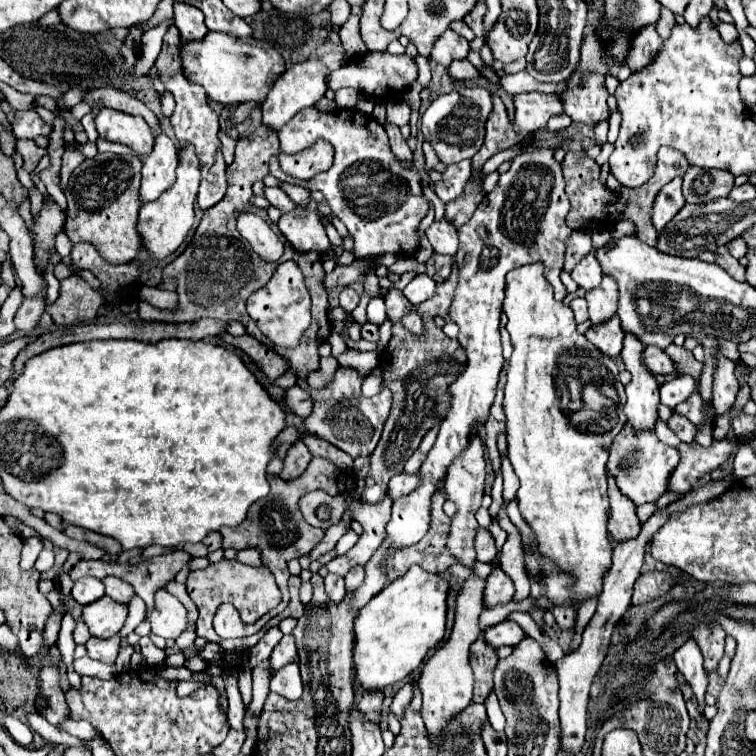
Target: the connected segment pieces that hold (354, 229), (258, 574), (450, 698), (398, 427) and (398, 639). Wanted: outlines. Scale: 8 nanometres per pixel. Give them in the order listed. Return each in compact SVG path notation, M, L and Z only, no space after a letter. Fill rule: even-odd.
M304 108L298 112L280 132L280 152L296 154L316 140L326 140L334 146L334 164L330 170L316 174L310 180L296 180L280 170L278 158L270 160L270 174L308 190L320 190L332 208L332 212L348 228L356 258L370 254L400 254L410 256L418 246L416 228L428 212L428 200L422 196L422 178L414 166L394 158L388 134L382 124L372 116L364 116L360 110L332 110L318 112L316 108Z
M224 558L224 560L216 562L216 564L210 564L204 570L190 572L186 588L188 588L188 596L194 600L194 604L198 606L198 612L200 612L198 628L196 628L198 636L204 636L206 640L220 644L224 650L230 650L230 648L236 650L240 646L218 638L218 634L216 634L216 630L212 626L214 612L216 612L216 608L220 604L224 604L224 602L234 604L244 622L256 622L260 616L264 616L268 610L272 610L272 608L276 608L280 604L280 590L278 590L276 582L274 582L272 572L268 572L264 566L252 568L252 566L246 566L246 564L240 564L238 560L226 560Z
M472 574L470 578L466 578L466 582L462 584L462 588L456 594L456 618L454 618L454 628L452 634L448 638L448 642L444 646L440 646L434 656L424 664L418 684L422 690L422 718L426 722L428 734L432 736L434 742L442 740L442 728L446 724L446 720L450 720L454 714L458 714L460 710L464 710L470 702L472 702L472 684L474 684L474 676L472 676L472 668L468 664L468 656L470 656L470 644L482 634L480 630L480 612L482 612L482 592L484 592L484 580L478 574Z
M452 256L452 270L447 280L438 284L436 294L430 300L419 305L412 305L402 290L390 288L384 296L388 318L392 324L392 340L388 348L382 354L380 368L384 370L384 386L392 392L392 408L390 416L384 426L384 434L372 452L372 464L370 472L366 476L366 490L362 492L360 500L362 504L378 504L386 498L388 482L394 474L404 470L406 460L414 454L414 450L420 446L422 436L438 422L438 418L446 416L448 410L448 384L460 374L460 368L464 368L464 352L460 352L458 340L450 340L430 318L432 315L441 315L443 307L444 315L448 315L451 301L458 285L459 269L456 257ZM411 310L424 316L426 332L424 336L412 336L402 324L400 316Z
M412 566L402 578L390 582L378 596L360 608L354 618L352 666L362 692L384 690L404 680L420 666L426 652L444 636L446 594L448 582L442 576Z

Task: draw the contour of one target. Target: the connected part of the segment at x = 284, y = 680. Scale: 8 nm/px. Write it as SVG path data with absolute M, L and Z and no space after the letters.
M298 664L284 666L284 670L280 668L280 672L274 674L270 680L270 692L276 692L286 700L296 702L302 696L302 678L300 678Z

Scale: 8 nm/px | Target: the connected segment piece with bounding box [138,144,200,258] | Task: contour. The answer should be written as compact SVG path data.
M186 144L178 152L176 182L166 192L162 192L158 200L142 204L142 208L140 208L138 230L142 234L144 246L156 258L166 258L168 254L172 254L186 240L186 234L190 232L192 222L194 222L194 200L196 200L198 184L200 184L200 160L194 152L194 146Z

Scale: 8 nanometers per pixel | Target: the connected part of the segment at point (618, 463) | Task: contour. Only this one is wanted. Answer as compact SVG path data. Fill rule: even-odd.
M624 426L622 432L612 442L606 468L618 478L620 492L628 496L636 506L642 506L648 502L656 502L666 492L668 472L676 468L678 460L680 460L678 450L660 442L654 432L644 432L644 436L632 436L632 430Z

